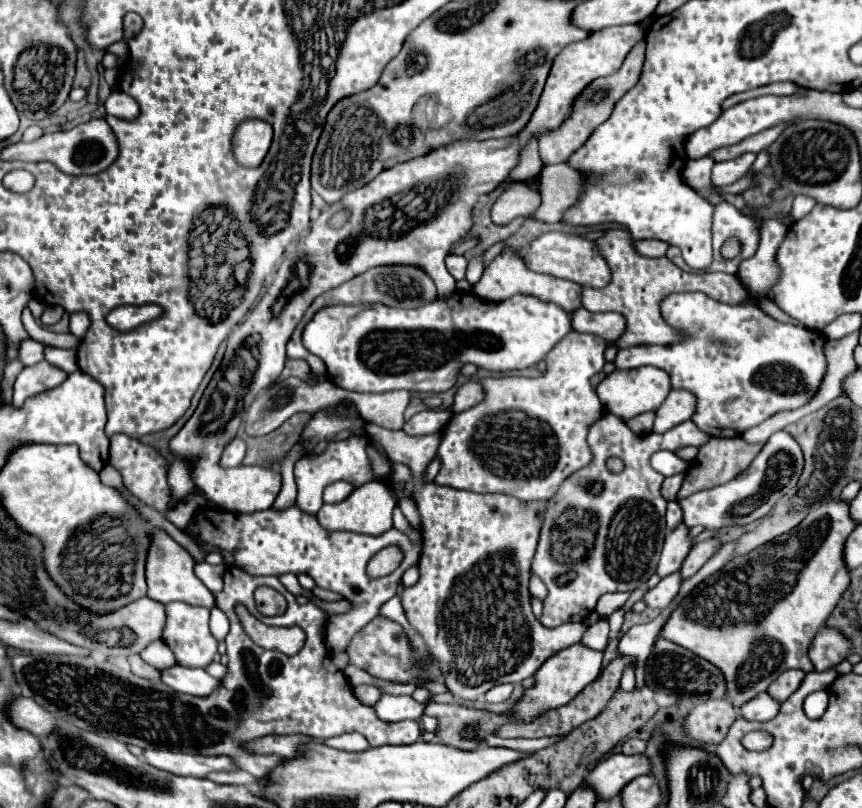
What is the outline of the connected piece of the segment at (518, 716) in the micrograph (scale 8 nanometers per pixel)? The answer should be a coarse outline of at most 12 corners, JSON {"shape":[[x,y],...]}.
{"shape":[[557,652],[509,710],[513,720],[573,700],[599,676],[601,652]]}

